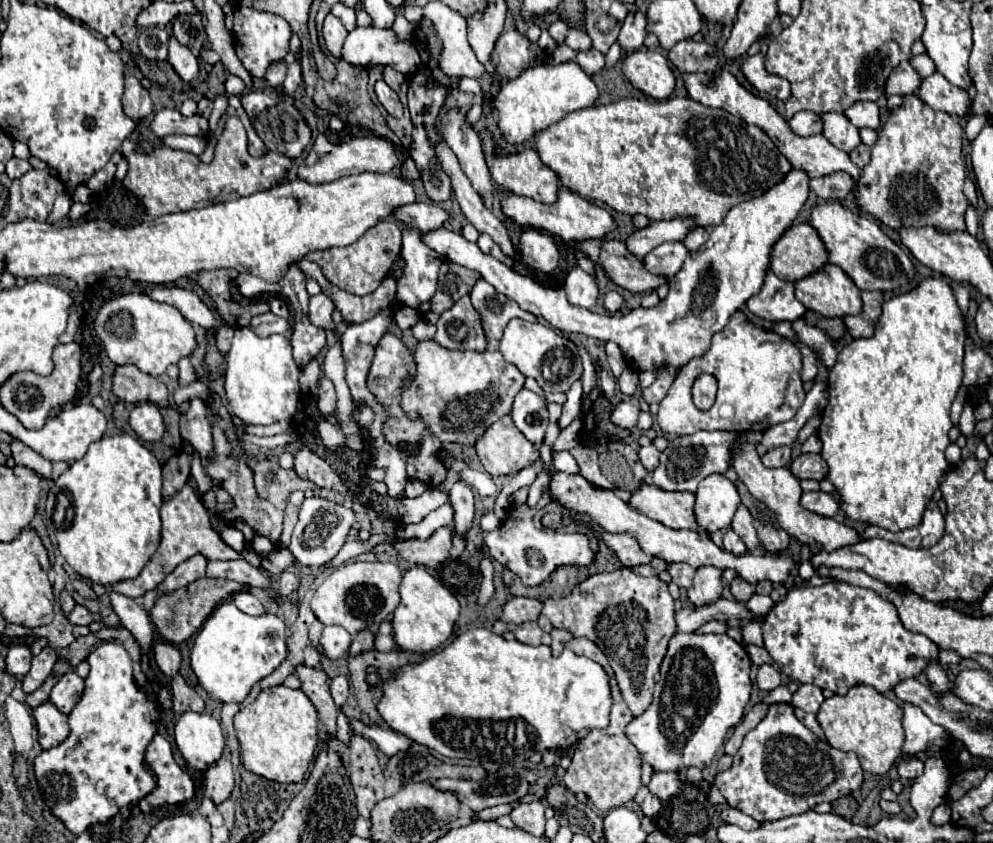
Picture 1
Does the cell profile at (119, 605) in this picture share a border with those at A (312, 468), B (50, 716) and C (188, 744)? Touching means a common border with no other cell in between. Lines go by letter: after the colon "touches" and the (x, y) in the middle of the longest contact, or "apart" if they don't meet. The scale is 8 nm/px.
A: apart
B: apart
C: apart

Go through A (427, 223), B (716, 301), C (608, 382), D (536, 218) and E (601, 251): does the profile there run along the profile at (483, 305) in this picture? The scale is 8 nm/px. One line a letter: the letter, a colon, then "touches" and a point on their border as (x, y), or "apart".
A: apart
B: touches (510, 298)
C: apart
D: apart
E: apart

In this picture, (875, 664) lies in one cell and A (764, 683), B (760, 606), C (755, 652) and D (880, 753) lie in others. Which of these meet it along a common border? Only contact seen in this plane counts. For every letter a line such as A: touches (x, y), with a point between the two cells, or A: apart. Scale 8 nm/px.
A: touches (777, 668)
B: touches (769, 611)
C: touches (769, 654)
D: touches (857, 685)

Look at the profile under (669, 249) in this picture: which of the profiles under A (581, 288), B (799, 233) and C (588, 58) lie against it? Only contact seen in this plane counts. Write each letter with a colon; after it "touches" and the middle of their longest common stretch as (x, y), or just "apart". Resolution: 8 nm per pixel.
A: apart
B: apart
C: apart

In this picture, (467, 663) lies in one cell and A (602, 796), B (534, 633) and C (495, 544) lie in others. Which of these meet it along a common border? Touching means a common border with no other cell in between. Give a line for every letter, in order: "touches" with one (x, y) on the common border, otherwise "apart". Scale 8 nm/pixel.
A: touches (610, 687)
B: touches (530, 644)
C: apart

